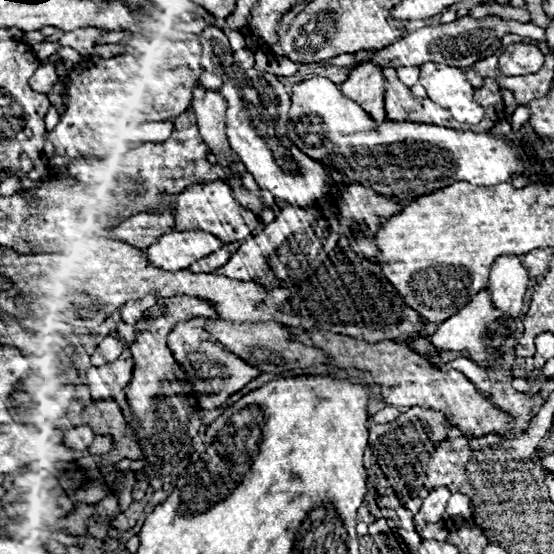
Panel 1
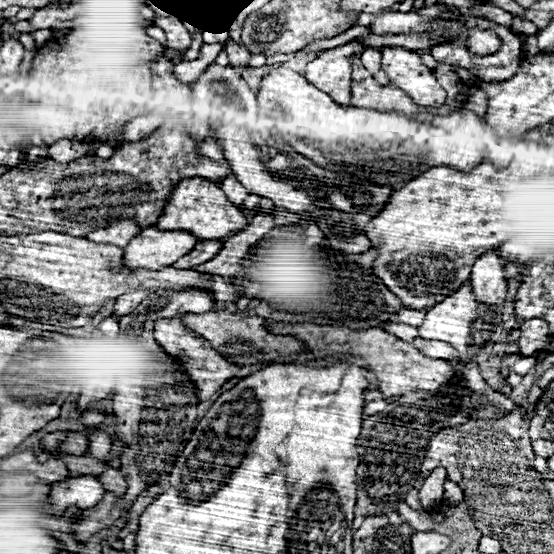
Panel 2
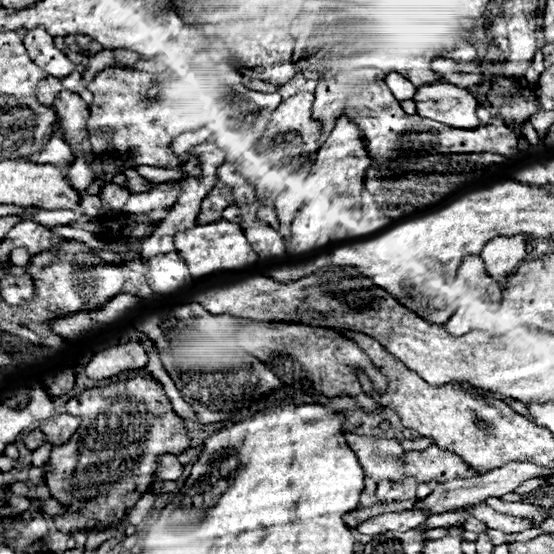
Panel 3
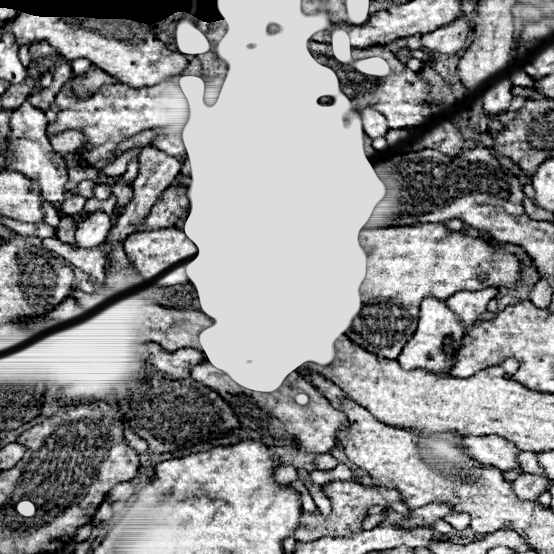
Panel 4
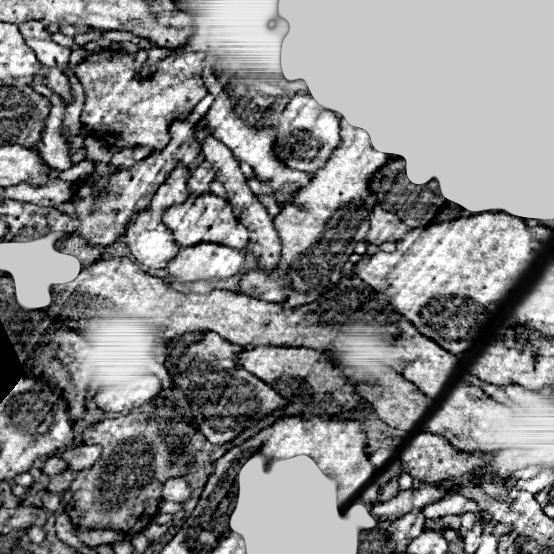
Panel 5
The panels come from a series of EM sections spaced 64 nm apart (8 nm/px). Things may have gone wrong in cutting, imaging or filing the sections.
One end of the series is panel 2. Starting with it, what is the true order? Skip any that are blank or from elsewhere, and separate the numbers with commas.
2, 1, 5, 3, 4

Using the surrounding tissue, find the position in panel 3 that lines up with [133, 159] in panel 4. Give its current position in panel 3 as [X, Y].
[179, 154]

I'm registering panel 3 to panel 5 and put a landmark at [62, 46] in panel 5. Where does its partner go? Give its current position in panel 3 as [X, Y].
[68, 57]

